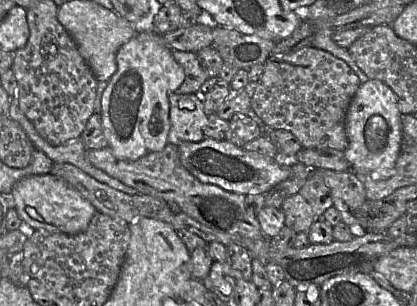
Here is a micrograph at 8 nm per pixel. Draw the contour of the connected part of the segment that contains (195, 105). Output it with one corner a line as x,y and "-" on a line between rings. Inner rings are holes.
172,93
169,96
169,118
171,136
177,142
199,142
205,138
203,129
208,114
200,94

